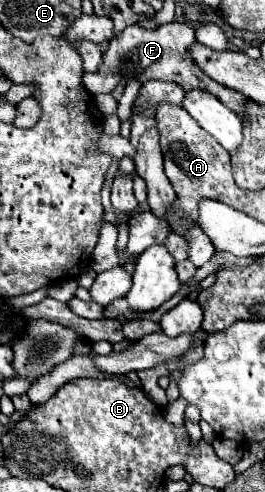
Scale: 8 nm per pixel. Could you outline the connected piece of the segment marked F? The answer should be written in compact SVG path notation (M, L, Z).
M179 22L163 24L155 30L147 30L141 26L129 26L109 42L107 52L103 52L103 64L99 64L99 70L83 74L83 86L87 88L89 94L97 96L97 94L113 94L113 90L121 84L123 78L125 80L135 78L141 84L145 84L147 80L175 82L183 90L205 90L217 96L219 100L223 100L223 104L231 108L235 114L241 114L247 98L231 88L217 84L215 80L211 80L197 68L197 64L189 58L189 48L193 42L195 42L193 26L185 22L183 24Z

